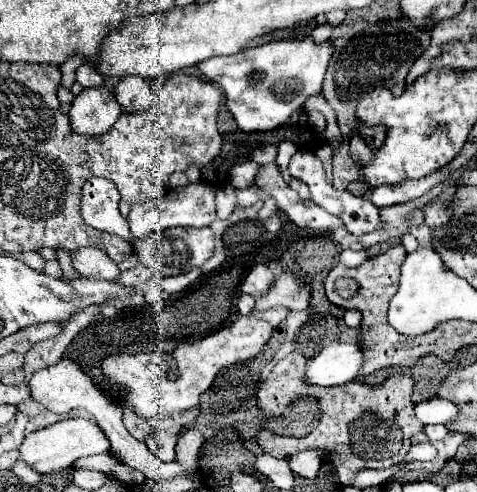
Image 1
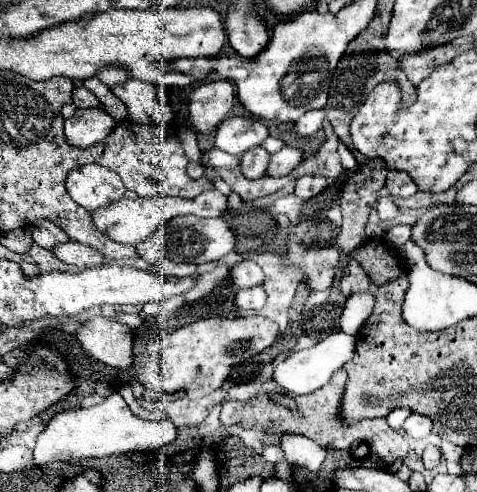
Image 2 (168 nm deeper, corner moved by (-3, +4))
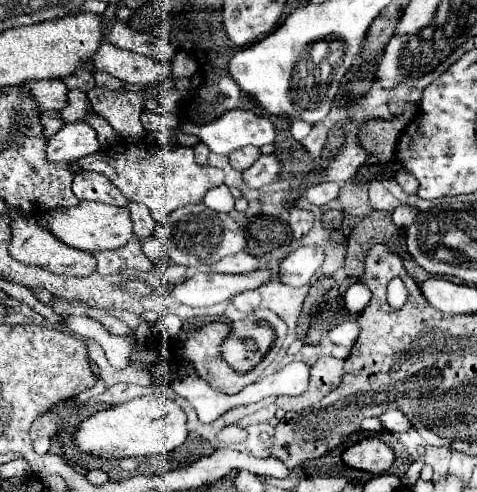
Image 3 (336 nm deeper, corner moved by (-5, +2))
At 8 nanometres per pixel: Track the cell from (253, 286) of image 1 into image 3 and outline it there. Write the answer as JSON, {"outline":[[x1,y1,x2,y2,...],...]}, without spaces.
{"outline":[[243,250,235,255,228,256,228,258,222,258,210,270,222,272,222,274,246,274,246,272,256,270,257,267,258,258]]}

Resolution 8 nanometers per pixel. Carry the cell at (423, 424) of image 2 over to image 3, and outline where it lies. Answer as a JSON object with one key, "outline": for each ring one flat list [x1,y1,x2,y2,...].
{"outline":[[388,410,378,418,386,426,386,430,390,430,390,432,410,432,410,430,414,430,414,424,400,410]]}

